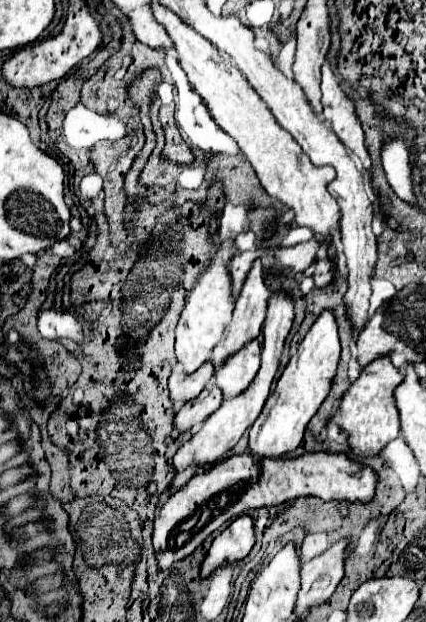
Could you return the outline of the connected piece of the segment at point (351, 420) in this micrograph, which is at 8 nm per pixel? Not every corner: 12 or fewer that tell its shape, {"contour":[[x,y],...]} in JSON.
{"contour":[[387,356],[367,364],[329,424],[347,448],[377,454],[399,436]]}

